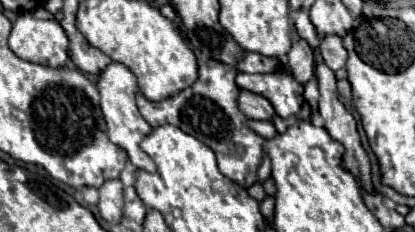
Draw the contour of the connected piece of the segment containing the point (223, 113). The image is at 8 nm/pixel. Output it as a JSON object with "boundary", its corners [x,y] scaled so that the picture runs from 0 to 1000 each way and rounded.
{"boundary":[[[508,250],[480,267],[480,345],[427,397],[422,414],[407,414],[388,440],[364,440],[345,422],[345,405],[330,405],[330,457],[340,500],[373,552],[388,534],[417,534],[436,552],[446,578],[470,586],[480,612],[499,621],[528,707],[528,741],[576,793],[581,810],[600,810],[619,784],[619,724],[634,681],[634,595],[619,586],[600,543],[595,509],[571,466],[571,362],[566,362],[571,302],[561,284],[518,267]]]}

